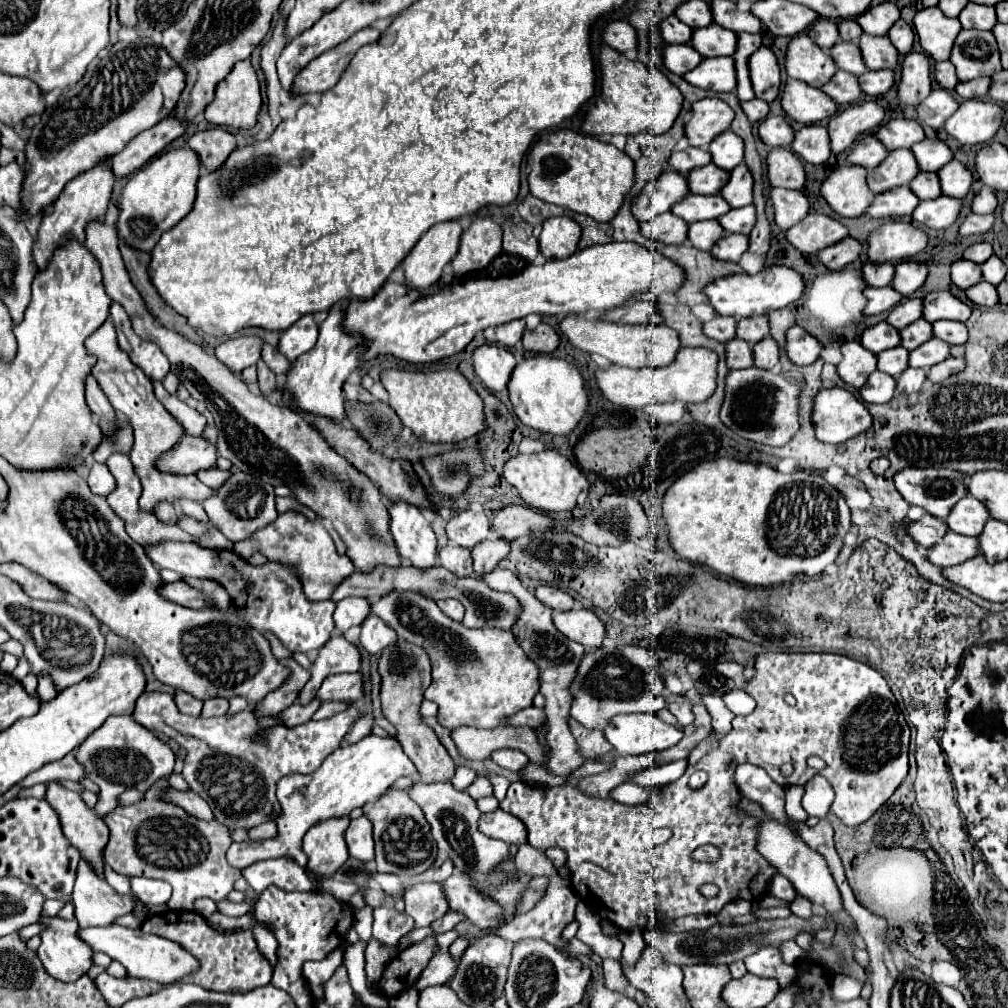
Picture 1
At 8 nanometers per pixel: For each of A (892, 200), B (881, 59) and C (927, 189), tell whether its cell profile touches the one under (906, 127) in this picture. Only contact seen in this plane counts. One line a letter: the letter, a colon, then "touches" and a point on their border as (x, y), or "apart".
A: apart
B: apart
C: apart

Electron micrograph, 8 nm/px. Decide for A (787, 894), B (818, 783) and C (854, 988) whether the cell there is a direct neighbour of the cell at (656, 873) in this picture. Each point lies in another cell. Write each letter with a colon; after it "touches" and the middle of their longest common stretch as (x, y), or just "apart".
A: touches (771, 881)
B: touches (826, 781)
C: apart

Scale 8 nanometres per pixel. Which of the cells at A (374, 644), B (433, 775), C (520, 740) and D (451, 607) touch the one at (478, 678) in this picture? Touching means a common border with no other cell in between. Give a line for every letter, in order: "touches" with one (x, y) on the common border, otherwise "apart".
A: touches (385, 623)
B: touches (427, 656)
C: touches (476, 727)
D: touches (444, 613)

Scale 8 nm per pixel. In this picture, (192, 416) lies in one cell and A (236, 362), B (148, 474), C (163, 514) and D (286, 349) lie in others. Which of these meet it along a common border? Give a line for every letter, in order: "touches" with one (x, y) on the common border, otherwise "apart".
A: apart
B: touches (167, 409)
C: apart
D: apart

